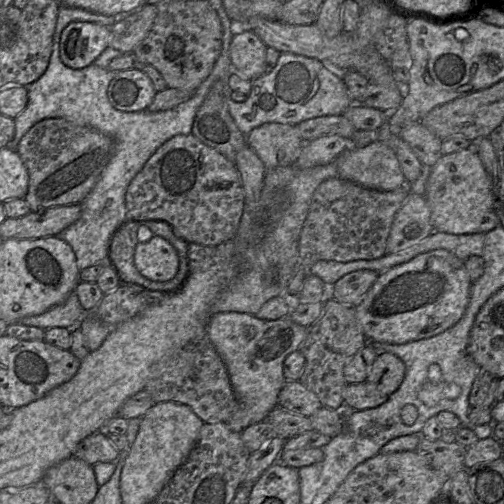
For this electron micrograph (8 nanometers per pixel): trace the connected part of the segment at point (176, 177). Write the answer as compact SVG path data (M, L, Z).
M190 133L173 136L153 153L129 183L125 206L127 220L165 222L187 243L217 246L236 236L245 196L234 162Z

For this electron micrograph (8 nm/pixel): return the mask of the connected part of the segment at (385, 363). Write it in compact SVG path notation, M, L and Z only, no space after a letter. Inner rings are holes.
M389 352L379 353L365 382L373 385L381 395L390 396L402 384L405 370L405 364L398 356Z

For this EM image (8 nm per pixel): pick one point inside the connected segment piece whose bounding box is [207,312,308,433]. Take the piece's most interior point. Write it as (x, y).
(253, 350)

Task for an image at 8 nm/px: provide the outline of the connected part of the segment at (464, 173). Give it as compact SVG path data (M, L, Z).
M473 148L462 149L441 156L436 164L431 167L424 198L430 210L433 231L456 235L476 234L487 233L499 225L499 219L494 209L495 186Z

